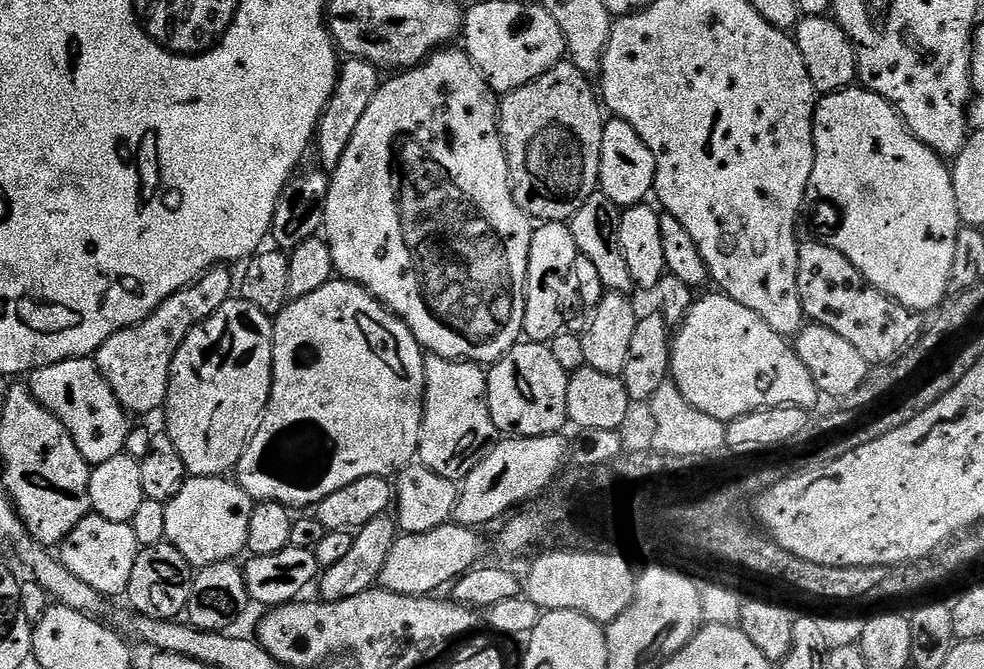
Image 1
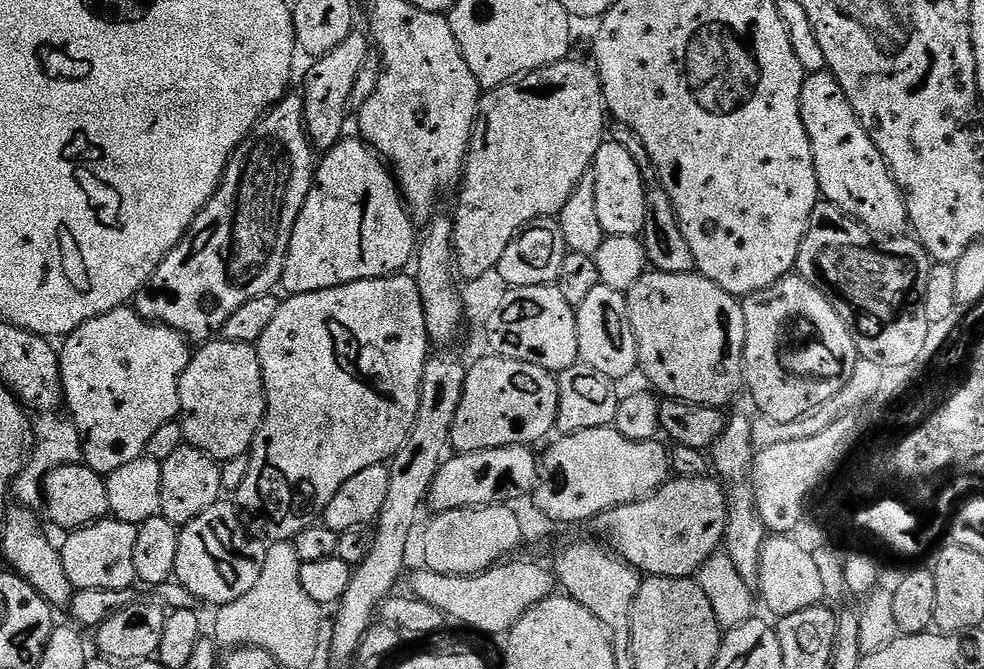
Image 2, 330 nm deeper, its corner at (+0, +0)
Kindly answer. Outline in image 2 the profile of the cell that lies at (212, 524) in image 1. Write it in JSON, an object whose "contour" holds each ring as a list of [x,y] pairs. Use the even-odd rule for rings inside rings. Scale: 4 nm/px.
{"contour":[[[217,502],[198,514],[198,518],[183,525],[178,542],[175,579],[186,590],[190,590],[197,601],[204,603],[205,600],[208,604],[214,604],[213,606],[232,603],[253,589],[262,574],[269,547],[267,543],[248,536],[235,503],[224,503]]]}

